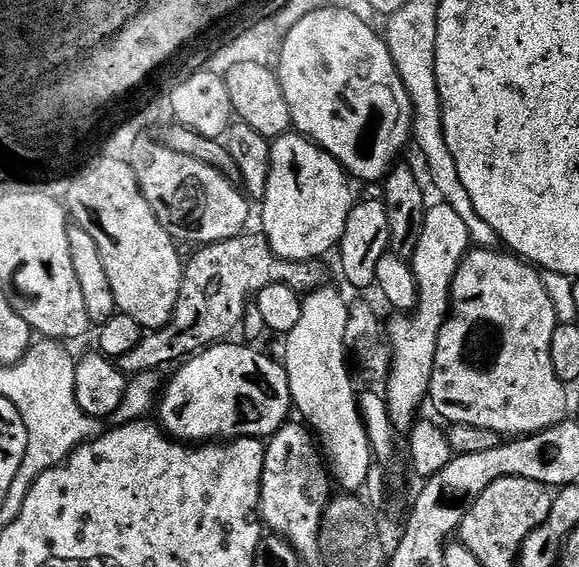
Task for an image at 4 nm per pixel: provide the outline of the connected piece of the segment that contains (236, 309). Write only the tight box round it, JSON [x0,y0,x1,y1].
[120,234,327,375]

